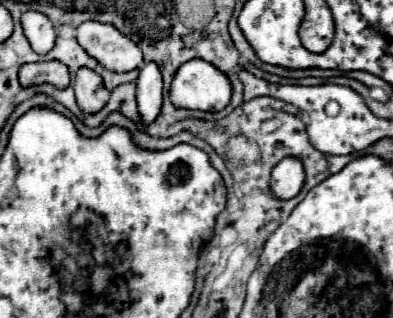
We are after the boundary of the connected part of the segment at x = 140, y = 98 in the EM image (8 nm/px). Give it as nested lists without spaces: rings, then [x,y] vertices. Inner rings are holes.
[[[145,63],[137,79],[137,105],[143,123],[155,121],[163,101],[163,77],[157,63]]]

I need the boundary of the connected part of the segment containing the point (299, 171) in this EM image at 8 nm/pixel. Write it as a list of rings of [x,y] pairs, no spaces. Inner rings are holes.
[[[285,157],[273,167],[271,175],[271,191],[277,199],[295,197],[305,181],[303,163],[297,157]]]

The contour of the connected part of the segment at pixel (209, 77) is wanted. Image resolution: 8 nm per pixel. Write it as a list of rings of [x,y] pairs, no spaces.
[[[203,59],[183,63],[171,83],[171,101],[175,107],[221,111],[227,107],[231,93],[229,77]]]

